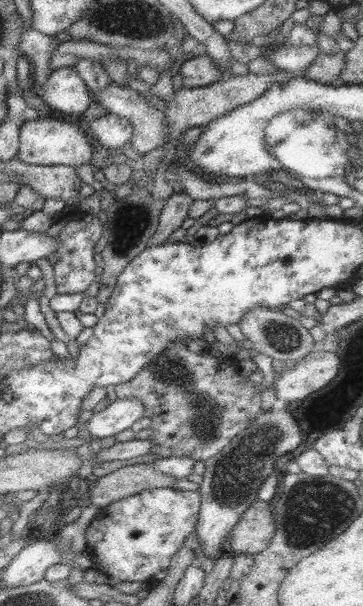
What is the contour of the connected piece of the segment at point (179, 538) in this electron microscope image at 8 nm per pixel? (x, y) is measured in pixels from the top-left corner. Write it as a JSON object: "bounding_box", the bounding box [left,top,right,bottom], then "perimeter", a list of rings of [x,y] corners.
{"bounding_box":[85,488,201,582],"perimeter":[[[154,488],[128,496],[106,507],[100,507],[85,532],[86,551],[92,556],[95,570],[104,572],[109,578],[122,582],[147,582],[160,570],[166,570],[172,557],[184,545],[198,524],[201,495],[198,491],[178,490],[178,488]]]}

